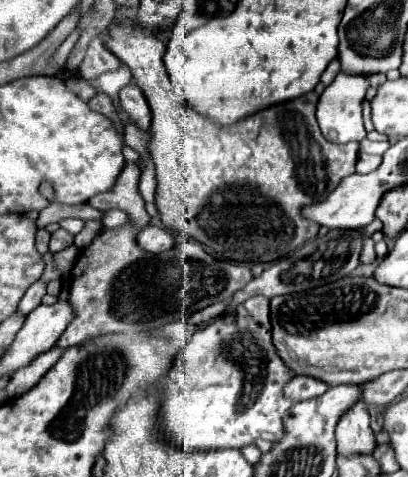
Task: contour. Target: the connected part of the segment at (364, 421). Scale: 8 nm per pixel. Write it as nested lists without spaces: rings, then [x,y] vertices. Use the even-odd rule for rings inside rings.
[[[358,401],[336,427],[338,455],[372,455],[376,439],[370,429],[370,415],[364,401]]]

